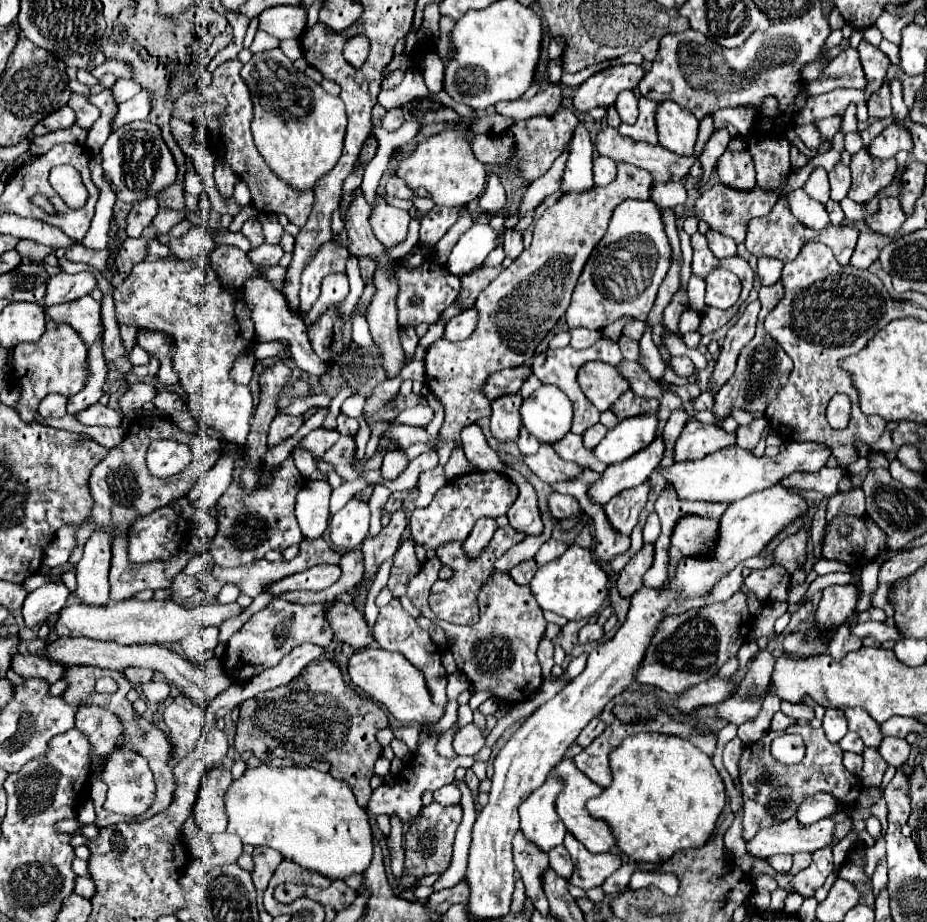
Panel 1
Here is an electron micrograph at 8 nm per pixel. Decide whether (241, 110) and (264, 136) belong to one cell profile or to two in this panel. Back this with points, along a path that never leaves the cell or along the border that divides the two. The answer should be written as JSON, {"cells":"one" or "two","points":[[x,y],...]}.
{"cells":"two","points":[[245,83],[246,86],[249,86],[254,107],[254,117],[250,126],[252,136],[259,153],[261,153],[267,164]]}

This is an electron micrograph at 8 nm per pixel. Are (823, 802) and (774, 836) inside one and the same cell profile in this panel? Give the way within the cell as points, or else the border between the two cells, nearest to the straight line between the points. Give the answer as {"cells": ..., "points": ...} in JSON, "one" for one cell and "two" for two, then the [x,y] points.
{"cells":"two","points":[[796,818],[798,819],[798,822],[812,825],[813,823],[817,823],[817,821],[820,821],[821,819],[825,819],[825,817],[831,816]]}

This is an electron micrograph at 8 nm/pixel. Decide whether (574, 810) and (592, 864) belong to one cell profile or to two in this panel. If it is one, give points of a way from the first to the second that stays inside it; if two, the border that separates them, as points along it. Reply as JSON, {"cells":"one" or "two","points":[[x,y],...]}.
{"cells":"two","points":[[566,832],[573,834],[574,838],[578,839],[578,842],[581,842],[582,846],[585,846],[591,853],[601,854],[615,851]]}

